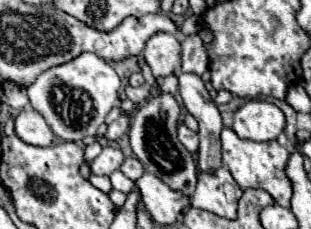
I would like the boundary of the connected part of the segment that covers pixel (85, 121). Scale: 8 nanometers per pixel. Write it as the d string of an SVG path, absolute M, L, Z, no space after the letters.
M84 53L76 59L50 67L36 77L36 83L26 87L30 105L46 119L56 137L64 141L82 141L84 137L96 135L104 117L116 105L120 91L120 77L112 65L98 55Z

